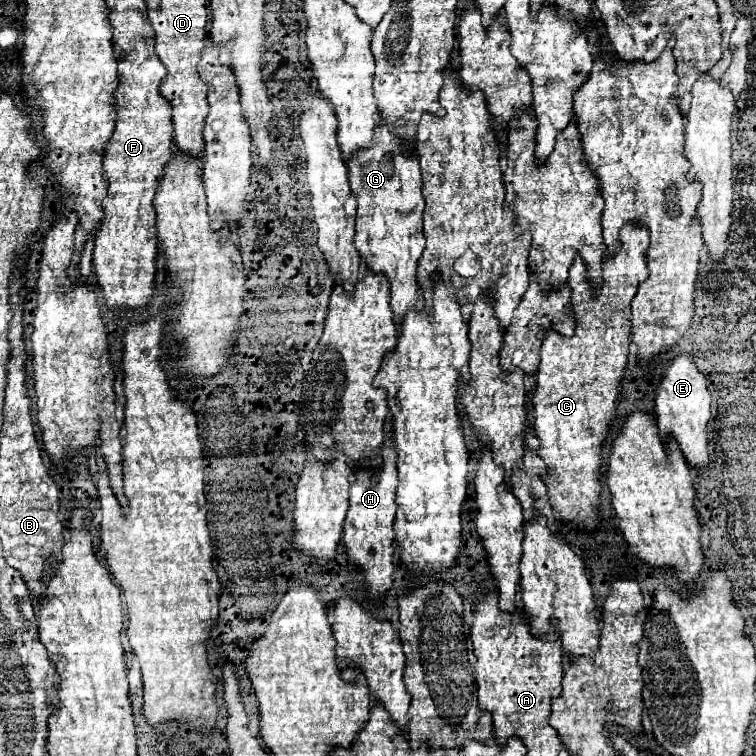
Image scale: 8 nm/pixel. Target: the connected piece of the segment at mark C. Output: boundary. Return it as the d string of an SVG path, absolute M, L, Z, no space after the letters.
M628 222L620 234L622 246L602 262L602 286L592 286L582 256L574 258L568 276L572 288L568 316L574 318L576 332L572 338L566 338L554 328L548 328L540 348L542 362L536 372L536 392L532 398L534 436L540 442L538 454L548 468L544 482L556 518L576 526L586 526L586 530L594 530L598 524L600 446L612 418L616 416L616 398L628 362L632 300L638 292L638 284L648 276L648 228Z

